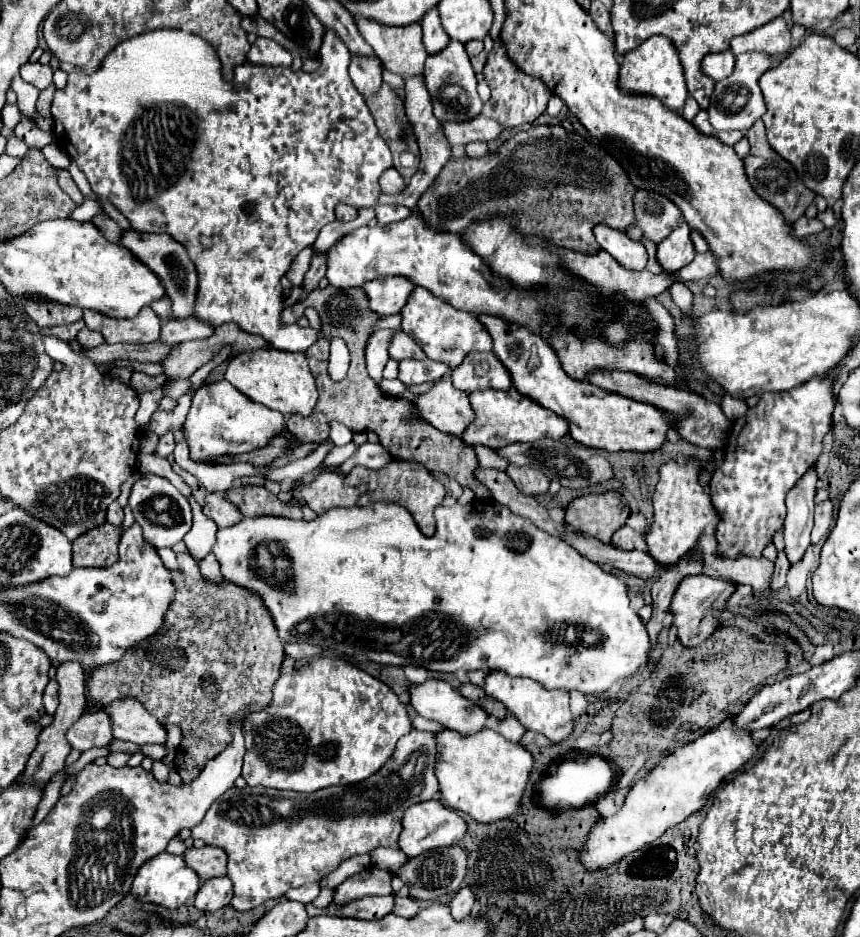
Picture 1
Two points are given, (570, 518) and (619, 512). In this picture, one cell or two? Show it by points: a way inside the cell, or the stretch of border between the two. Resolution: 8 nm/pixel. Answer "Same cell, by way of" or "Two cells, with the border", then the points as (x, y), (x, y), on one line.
Same cell, by way of (594, 517)

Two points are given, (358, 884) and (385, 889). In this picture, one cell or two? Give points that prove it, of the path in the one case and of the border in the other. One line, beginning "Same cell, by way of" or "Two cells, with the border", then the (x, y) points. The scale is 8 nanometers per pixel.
Same cell, by way of (371, 888)

